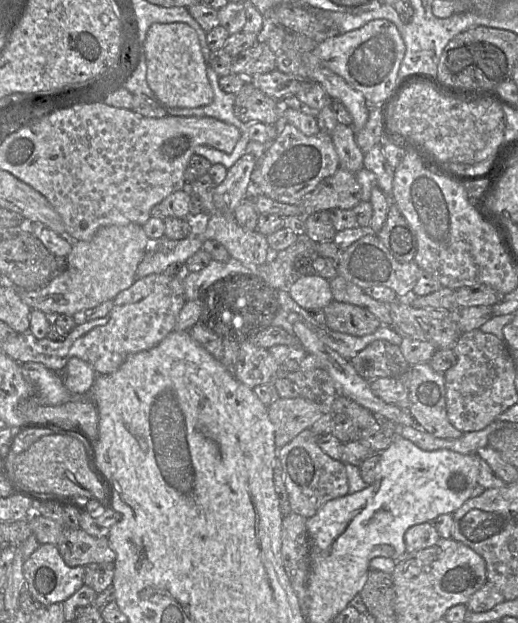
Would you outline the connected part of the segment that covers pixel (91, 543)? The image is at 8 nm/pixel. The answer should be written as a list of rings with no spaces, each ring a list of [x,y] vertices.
[[[65,528],[57,547],[70,567],[111,563],[116,559],[116,553],[109,546],[107,537],[91,536],[80,528]]]

